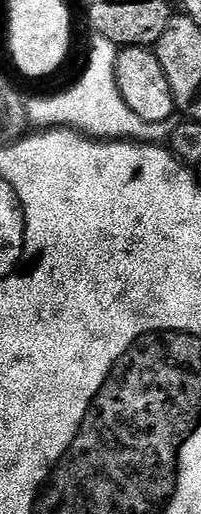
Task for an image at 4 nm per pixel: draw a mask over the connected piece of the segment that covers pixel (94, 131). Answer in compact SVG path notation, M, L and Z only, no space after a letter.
M94 36L92 38L93 46L89 49L89 62L85 65L85 74L74 83L70 89L65 89L62 93L53 93L50 97L29 97L25 103L25 116L30 126L36 127L38 130L47 129L75 129L78 133L84 133L86 137L94 139L128 139L131 141L148 141L150 143L165 143L169 140L171 132L168 124L162 123L152 125L143 119L139 119L139 115L135 115L135 111L131 111L131 107L125 102L125 96L121 94L121 87L117 84L117 57L119 47L111 39L106 37Z

